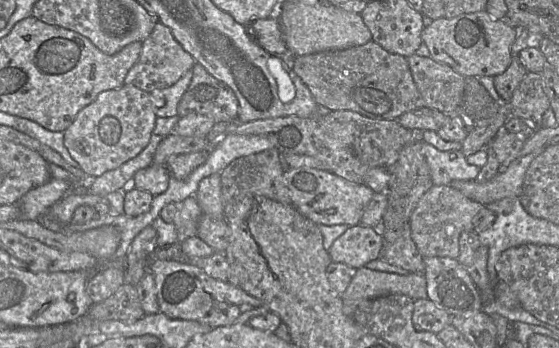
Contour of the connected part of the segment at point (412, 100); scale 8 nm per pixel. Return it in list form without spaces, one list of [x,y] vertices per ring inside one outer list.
[[[374,40],[343,50],[296,56],[293,70],[309,88],[317,104],[332,111],[350,110],[373,119],[398,120],[406,112],[426,106],[414,82],[407,58],[386,51]]]

